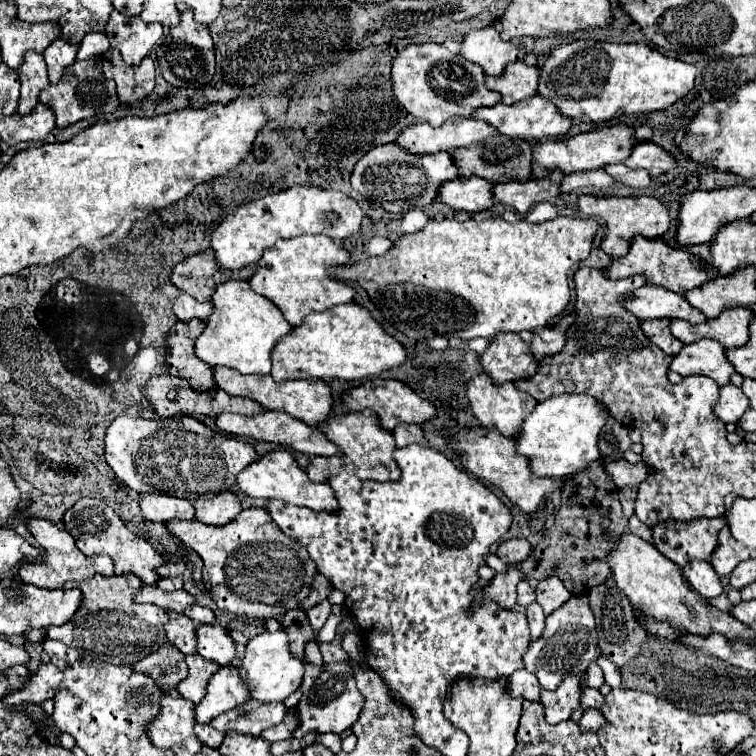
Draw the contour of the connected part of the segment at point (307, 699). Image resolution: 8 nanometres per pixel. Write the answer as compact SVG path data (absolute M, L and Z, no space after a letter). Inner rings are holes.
M321 672L321 676L317 678L315 686L311 688L309 694L303 694L301 702L297 704L297 712L299 712L299 720L301 726L293 736L305 736L307 732L315 730L315 732L335 732L341 734L343 730L351 728L351 724L359 718L359 712L365 704L365 696L357 690L355 686L355 676L353 674L333 674L333 672Z

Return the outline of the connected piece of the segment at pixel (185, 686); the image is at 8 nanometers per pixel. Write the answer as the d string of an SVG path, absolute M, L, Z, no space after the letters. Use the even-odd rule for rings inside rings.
M189 654L185 656L185 662L189 666L189 674L185 680L179 682L177 692L195 704L199 704L205 696L205 688L209 678L219 670L219 664L213 664L211 660L205 660L201 654Z

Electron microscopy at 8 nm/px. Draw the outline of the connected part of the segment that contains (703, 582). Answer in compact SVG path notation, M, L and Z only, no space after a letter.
M691 560L683 566L683 574L687 578L687 582L693 586L693 590L697 590L703 598L715 598L723 592L723 586L719 582L717 572L713 570L713 566L705 560Z

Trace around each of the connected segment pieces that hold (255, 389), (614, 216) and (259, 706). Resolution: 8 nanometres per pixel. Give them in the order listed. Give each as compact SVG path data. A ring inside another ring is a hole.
M213 368L215 372L215 380L217 386L221 390L225 390L231 396L245 396L251 398L255 402L259 402L265 410L283 410L287 414L291 414L297 420L303 420L309 426L319 426L321 422L325 422L331 416L333 410L333 390L329 386L329 382L321 380L321 378L313 378L313 380L293 380L293 382L275 382L269 376L245 376L233 368Z
M581 196L579 208L583 214L603 220L607 224L607 234L603 240L603 250L613 258L623 258L629 252L629 244L633 236L641 234L645 238L661 238L671 226L671 214L667 204L653 196L629 196L629 198L595 198Z
M249 700L241 708L233 708L217 718L211 720L211 726L229 732L231 728L241 732L241 734L253 734L259 736L263 730L277 726L287 708L281 702L259 702L259 700Z

